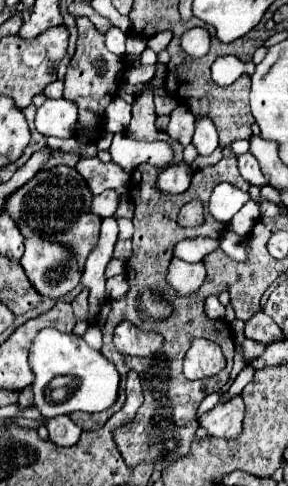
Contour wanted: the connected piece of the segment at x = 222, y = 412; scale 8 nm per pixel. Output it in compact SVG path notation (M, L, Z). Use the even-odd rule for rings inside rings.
M236 395L230 401L222 401L212 411L204 413L198 423L212 437L236 439L242 431L242 419L244 419L244 401L240 395Z

